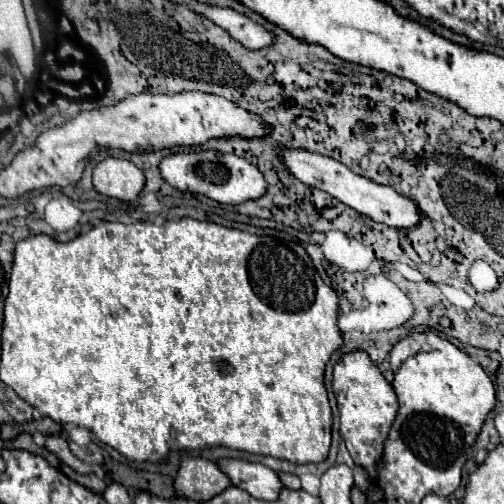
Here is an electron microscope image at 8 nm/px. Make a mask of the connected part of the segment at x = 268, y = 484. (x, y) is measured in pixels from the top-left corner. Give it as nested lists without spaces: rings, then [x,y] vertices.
[[[222,459],[218,461],[220,469],[230,477],[230,481],[248,491],[256,499],[264,501],[276,501],[282,489],[282,481],[276,471],[262,463],[250,463],[240,459]]]

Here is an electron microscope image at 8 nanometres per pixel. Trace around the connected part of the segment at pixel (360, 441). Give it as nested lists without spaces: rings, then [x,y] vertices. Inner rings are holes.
[[[360,349],[342,355],[342,359],[334,365],[332,389],[340,409],[340,435],[344,437],[354,463],[366,467],[370,477],[376,479],[376,463],[382,457],[388,429],[398,413],[396,393],[380,369],[372,363],[368,353]]]

